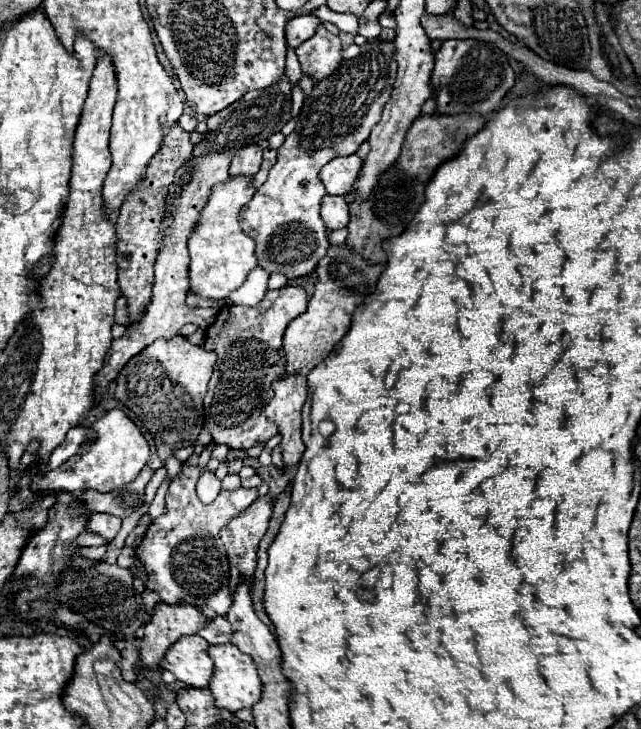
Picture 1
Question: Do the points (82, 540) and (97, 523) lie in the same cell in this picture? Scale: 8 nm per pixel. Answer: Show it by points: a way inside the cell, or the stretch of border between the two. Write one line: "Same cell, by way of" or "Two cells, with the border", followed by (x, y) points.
Two cells, with the border (86, 531), (92, 532), (93, 534), (98, 534), (99, 536), (101, 536), (101, 538), (104, 538), (109, 543)

